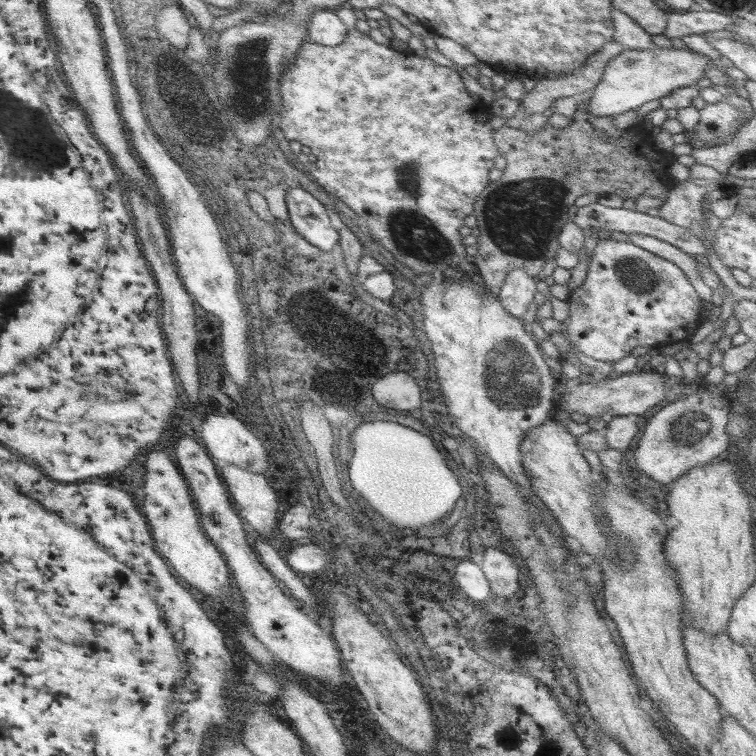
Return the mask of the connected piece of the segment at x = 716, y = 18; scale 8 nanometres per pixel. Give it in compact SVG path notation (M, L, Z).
M709 10L670 12L667 15L667 25L662 36L672 38L684 38L690 34L705 34L715 30L728 30L734 23L734 18L724 16Z

